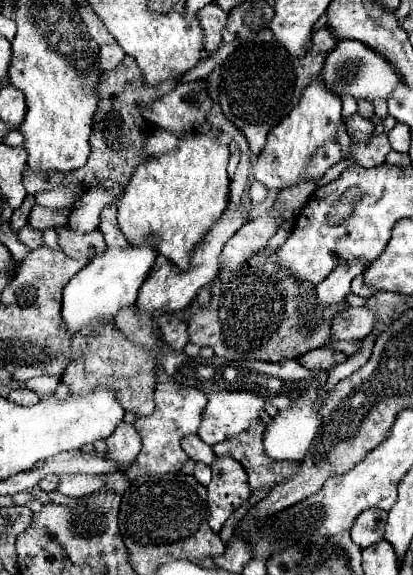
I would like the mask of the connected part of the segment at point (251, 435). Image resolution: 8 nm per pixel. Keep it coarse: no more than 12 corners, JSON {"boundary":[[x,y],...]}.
{"boundary":[[265,424],[213,446],[245,468],[251,490],[291,478],[297,462],[267,458]]}

